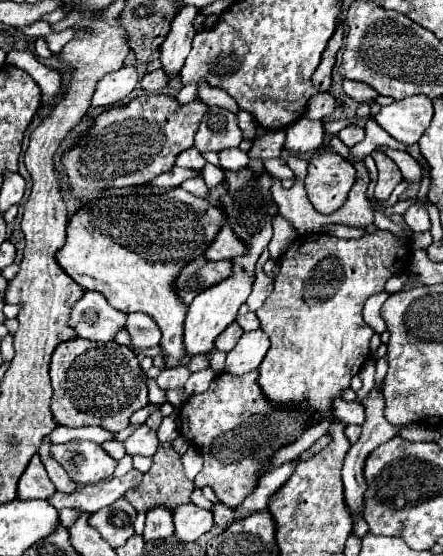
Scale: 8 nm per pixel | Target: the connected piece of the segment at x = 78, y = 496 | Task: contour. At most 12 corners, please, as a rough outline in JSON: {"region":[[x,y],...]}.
{"region":[[131,469],[119,479],[83,485],[73,495],[57,491],[55,509],[81,507],[87,513],[115,503],[139,485],[143,473]]}

